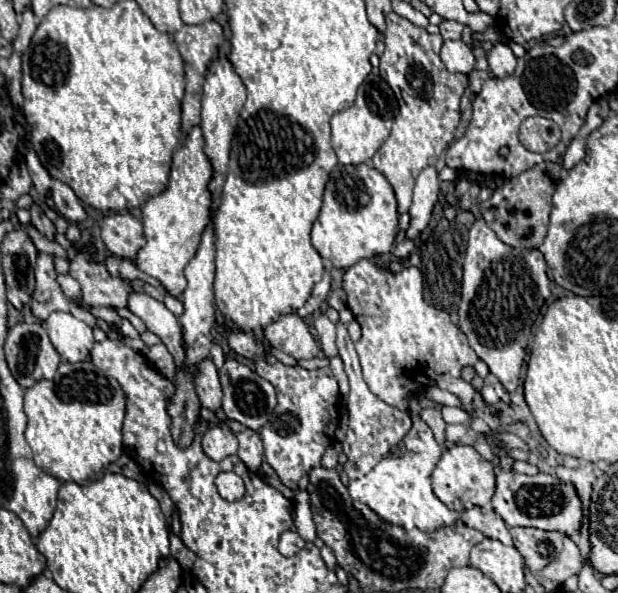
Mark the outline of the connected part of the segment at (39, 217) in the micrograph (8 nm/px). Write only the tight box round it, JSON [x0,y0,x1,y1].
[31,205,55,239]

